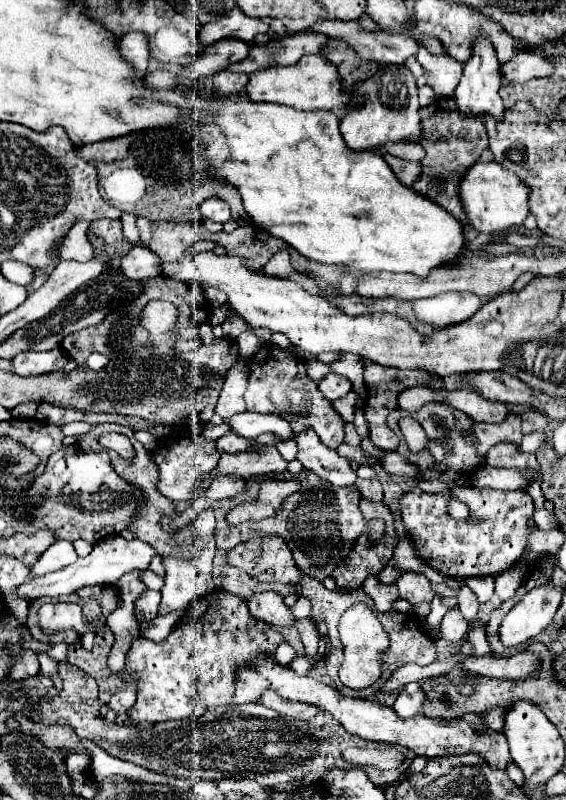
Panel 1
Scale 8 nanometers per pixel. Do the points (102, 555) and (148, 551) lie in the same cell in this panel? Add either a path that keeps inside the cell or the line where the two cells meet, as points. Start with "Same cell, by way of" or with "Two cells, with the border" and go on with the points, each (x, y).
Same cell, by way of (124, 559)

